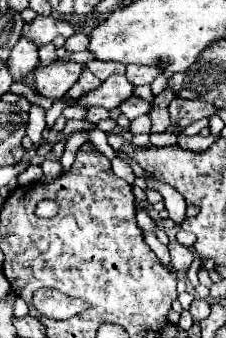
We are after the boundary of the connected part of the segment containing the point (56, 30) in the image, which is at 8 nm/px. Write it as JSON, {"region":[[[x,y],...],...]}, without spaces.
{"region":[[[37,16],[33,22],[25,24],[21,30],[21,38],[29,38],[37,48],[53,42],[55,36],[69,38],[71,34],[73,34],[73,26],[53,16]]]}

